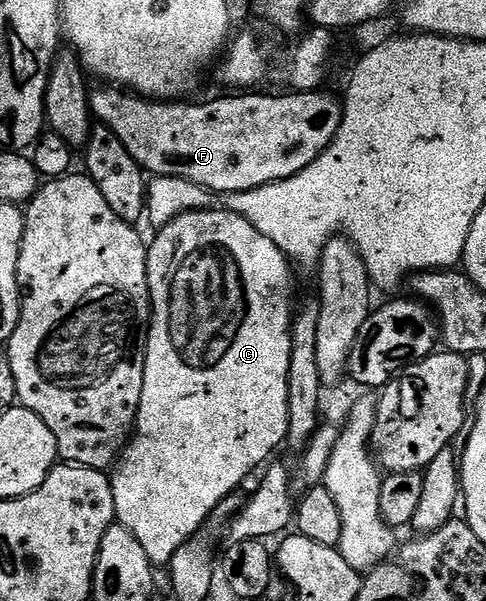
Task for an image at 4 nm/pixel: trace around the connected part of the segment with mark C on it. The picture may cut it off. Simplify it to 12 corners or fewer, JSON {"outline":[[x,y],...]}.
{"outline":[[191,210],[152,320],[116,522],[153,564],[288,436],[293,267]]}

